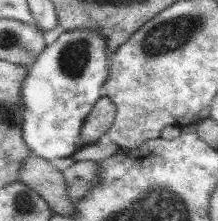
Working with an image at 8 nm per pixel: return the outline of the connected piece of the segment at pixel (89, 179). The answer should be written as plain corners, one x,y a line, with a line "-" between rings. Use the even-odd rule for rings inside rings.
91,160
75,161
62,172
68,198
74,204
82,201
96,185
96,172
98,172
98,163

